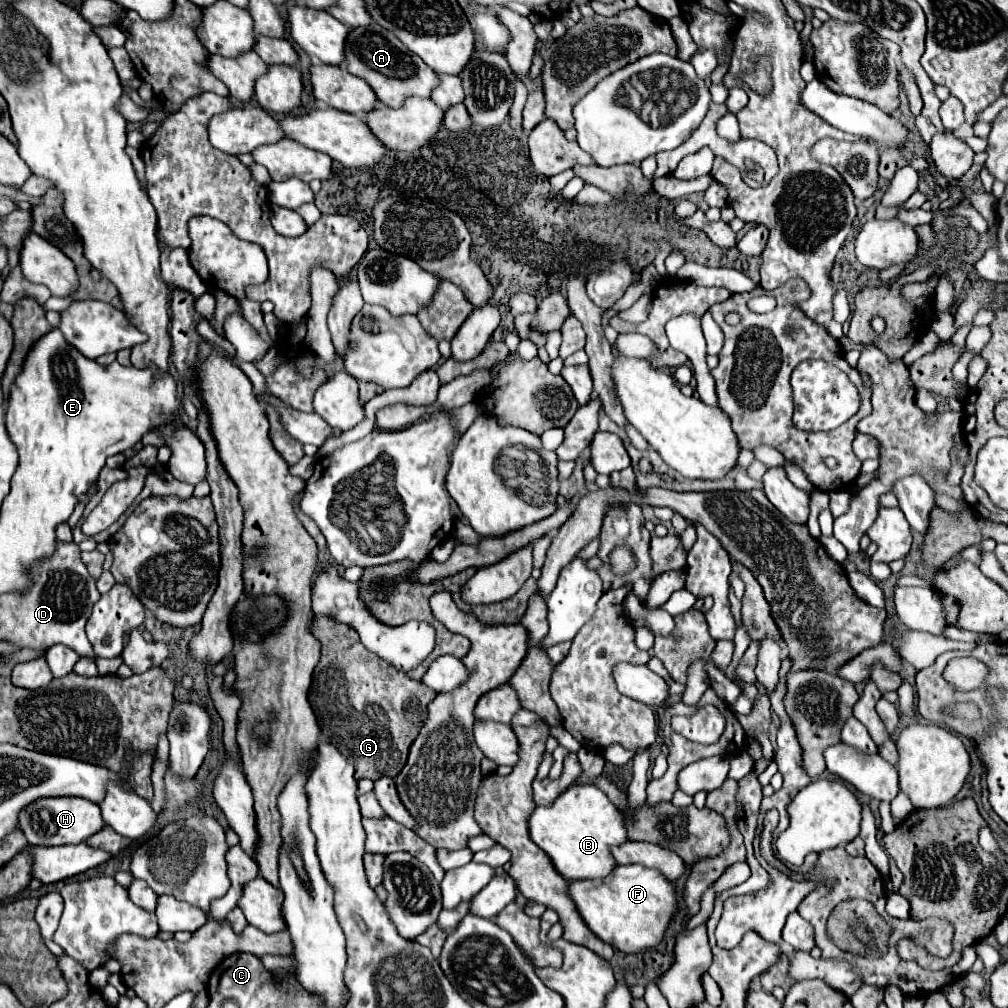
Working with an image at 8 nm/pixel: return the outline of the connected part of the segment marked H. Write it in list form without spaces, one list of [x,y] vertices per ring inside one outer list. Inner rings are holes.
[[[40,797],[20,811],[20,829],[30,845],[78,845],[104,827],[100,807],[82,797]]]

